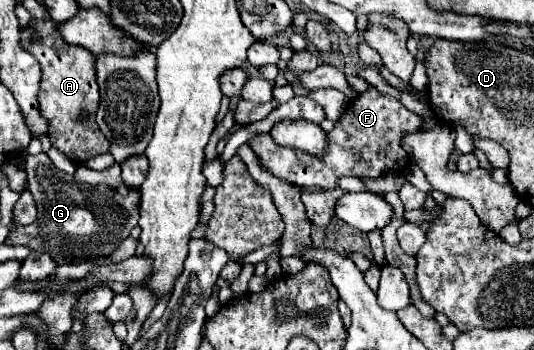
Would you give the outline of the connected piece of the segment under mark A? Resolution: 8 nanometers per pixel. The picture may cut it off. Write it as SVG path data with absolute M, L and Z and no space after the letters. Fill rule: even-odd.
M30 20L30 24L20 30L20 44L40 62L42 68L38 100L44 118L52 122L52 134L50 134L52 146L62 154L66 154L76 164L82 164L92 156L108 152L110 142L100 132L94 120L100 94L98 94L96 68L94 68L96 58L92 56L92 52L66 44L52 20ZM82 108L84 108L84 122L80 122Z

